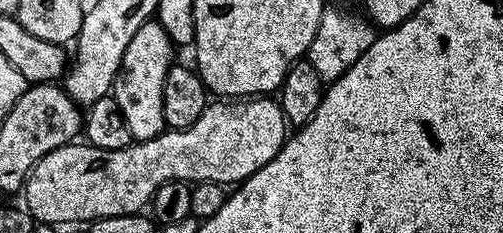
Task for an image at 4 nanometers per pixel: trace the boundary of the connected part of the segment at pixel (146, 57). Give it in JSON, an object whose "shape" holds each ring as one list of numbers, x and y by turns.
{"shape":[[155,20,145,22,143,28,135,32,131,44,127,44,127,52,123,52,123,64,113,82,111,97,119,104,119,112,123,112,134,142,146,142,167,129,163,116,163,80,174,65,173,53,173,41]]}

